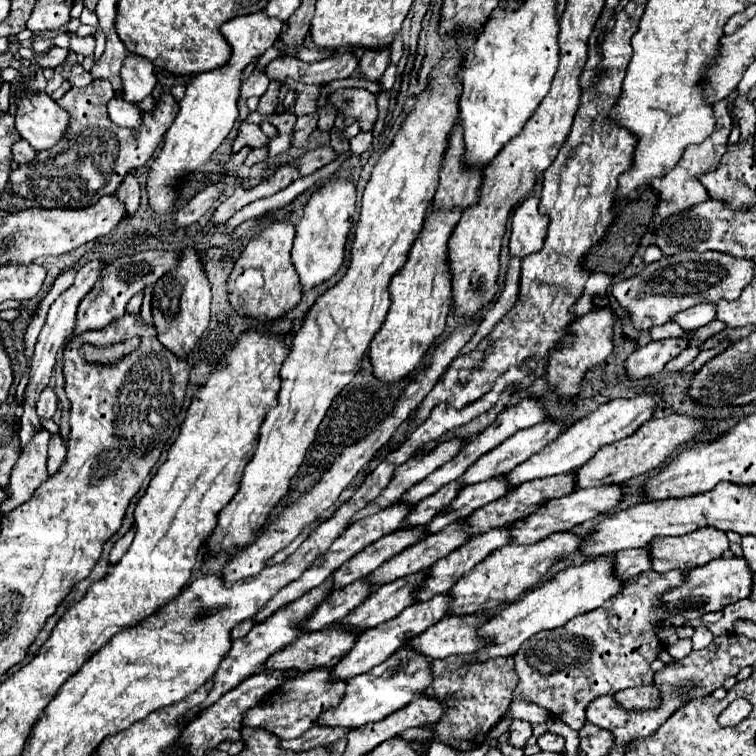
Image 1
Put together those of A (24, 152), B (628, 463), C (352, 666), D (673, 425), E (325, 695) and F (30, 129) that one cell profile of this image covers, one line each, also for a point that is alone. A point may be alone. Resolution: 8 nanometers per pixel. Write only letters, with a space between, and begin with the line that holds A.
A
B D
C
E
F

